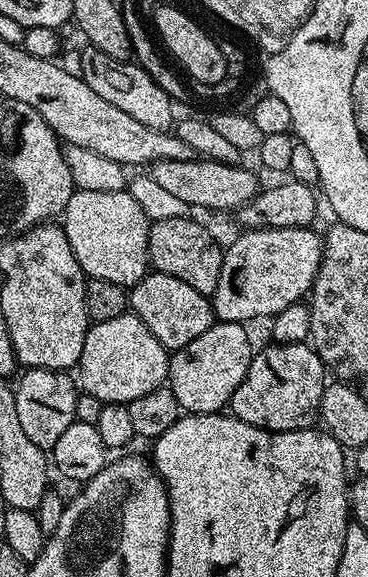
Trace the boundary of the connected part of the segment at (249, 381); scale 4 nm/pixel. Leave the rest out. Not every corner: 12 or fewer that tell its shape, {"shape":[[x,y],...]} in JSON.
{"shape":[[307,342],[253,354],[231,414],[267,431],[317,422],[326,368]]}

